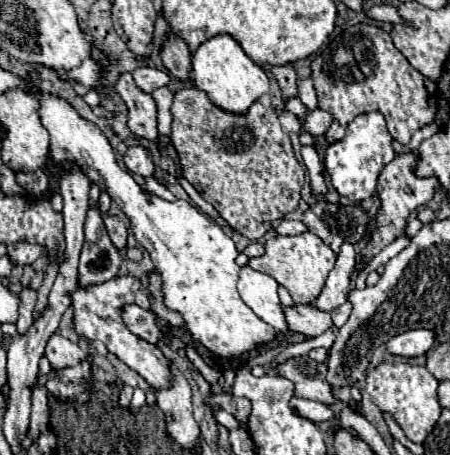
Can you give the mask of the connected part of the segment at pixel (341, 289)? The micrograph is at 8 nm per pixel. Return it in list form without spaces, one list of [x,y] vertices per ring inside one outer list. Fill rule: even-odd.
[[[344,243],[340,253],[338,253],[336,267],[330,271],[328,281],[326,281],[320,297],[314,303],[316,309],[322,309],[324,313],[330,313],[336,307],[340,307],[344,301],[347,301],[354,267],[356,267],[354,247],[350,243]]]

